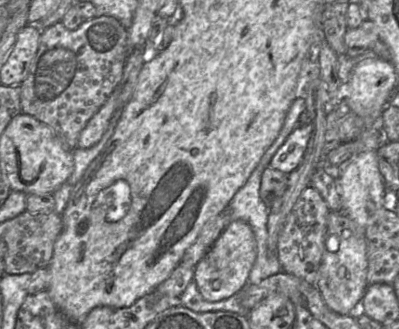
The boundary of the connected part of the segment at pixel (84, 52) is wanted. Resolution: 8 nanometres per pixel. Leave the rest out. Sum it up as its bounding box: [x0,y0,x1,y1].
[20,16,129,151]

